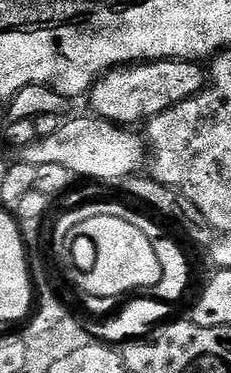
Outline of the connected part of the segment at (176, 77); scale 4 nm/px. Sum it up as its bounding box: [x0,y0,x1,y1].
[87,58,207,128]

